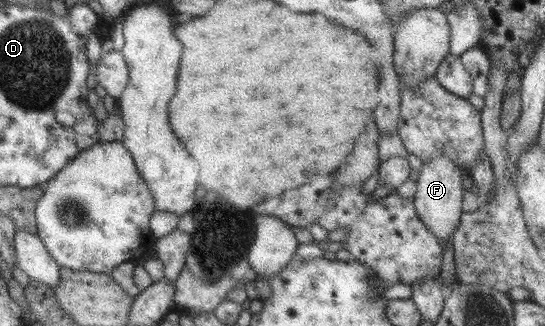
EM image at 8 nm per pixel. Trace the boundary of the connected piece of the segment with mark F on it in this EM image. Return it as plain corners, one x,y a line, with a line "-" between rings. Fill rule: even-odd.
434,155
432,159
424,161
419,170
416,180
416,191
413,195
414,208
419,220
423,222
426,229
437,238
447,241
455,232
459,219
464,214
461,208
462,169
456,167
448,157

